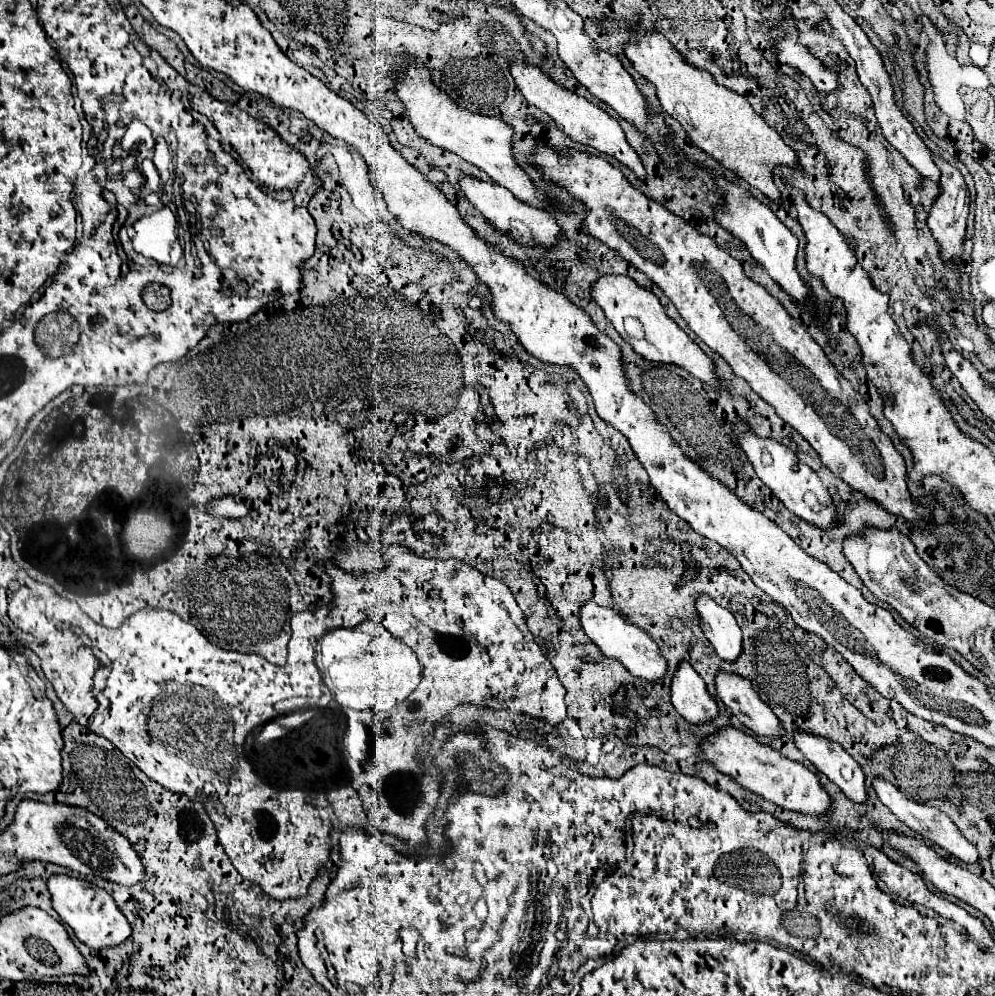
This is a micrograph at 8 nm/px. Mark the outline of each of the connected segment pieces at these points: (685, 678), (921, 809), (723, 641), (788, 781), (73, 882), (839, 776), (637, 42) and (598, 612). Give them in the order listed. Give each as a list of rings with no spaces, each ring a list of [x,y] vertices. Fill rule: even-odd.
[[[684,662],[672,680],[672,704],[690,724],[706,724],[718,716],[718,702],[710,696],[698,672]]]
[[[876,778],[874,780],[874,788],[876,788],[876,794],[880,796],[880,802],[884,804],[884,806],[888,806],[890,808],[890,812],[898,818],[898,820],[902,820],[908,828],[912,828],[914,832],[918,832],[924,840],[930,840],[930,842],[934,842],[936,846],[940,846],[940,848],[944,848],[950,856],[954,856],[954,858],[958,858],[958,860],[962,860],[962,862],[968,862],[968,864],[978,864],[978,850],[976,850],[976,846],[974,844],[970,844],[962,834],[960,834],[960,830],[952,824],[952,820],[944,814],[944,812],[940,812],[938,808],[932,808],[932,806],[926,806],[926,804],[918,804],[918,802],[914,802],[914,800],[908,800],[896,786],[892,786],[890,782],[886,782],[886,780],[882,780],[882,778]]]
[[[704,594],[696,598],[696,608],[700,612],[702,632],[716,654],[726,662],[736,662],[742,654],[742,630],[736,624],[736,618]]]
[[[722,728],[710,740],[702,742],[702,750],[706,758],[720,770],[726,772],[728,776],[734,776],[738,784],[742,784],[746,790],[760,794],[768,802],[792,810],[792,812],[802,812],[802,814],[826,814],[832,808],[832,800],[828,792],[822,788],[818,774],[802,766],[800,762],[788,760],[780,756],[776,750],[770,746],[764,746],[756,742],[752,736],[736,730],[736,728]]]
[[[50,876],[50,878],[46,878],[46,884],[52,894],[54,910],[76,932],[78,940],[84,942],[86,946],[100,950],[100,948],[118,946],[130,938],[132,928],[130,928],[126,916],[114,904],[114,898],[110,898],[106,890],[98,888],[96,884],[92,884],[88,880],[78,880],[72,876]]]
[[[796,732],[794,744],[804,752],[804,756],[816,766],[818,772],[826,774],[840,790],[856,804],[868,802],[866,776],[860,764],[846,754],[836,742],[810,736],[808,732]]]
[[[636,32],[636,38],[628,42],[624,50],[636,72],[640,72],[648,82],[656,86],[656,96],[660,100],[662,110],[674,116],[684,126],[690,140],[700,150],[718,160],[738,178],[746,180],[752,188],[758,188],[772,202],[782,202],[780,190],[774,184],[774,170],[778,166],[802,166],[798,164],[796,152],[784,142],[780,142],[782,138],[778,136],[778,132],[770,128],[766,120],[752,110],[750,102],[746,102],[744,96],[724,86],[718,86],[708,72],[696,70],[686,64],[676,52],[676,48],[658,32]]]
[[[586,602],[582,606],[582,612],[580,612],[580,622],[582,622],[586,636],[602,650],[602,654],[608,658],[620,660],[632,676],[648,680],[648,682],[658,682],[666,676],[668,662],[660,654],[660,648],[656,646],[656,642],[644,630],[638,630],[638,626],[624,620],[624,616],[618,614],[616,610],[602,608],[594,602]]]

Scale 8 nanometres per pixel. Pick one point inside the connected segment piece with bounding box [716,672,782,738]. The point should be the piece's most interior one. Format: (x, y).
(737, 694)

